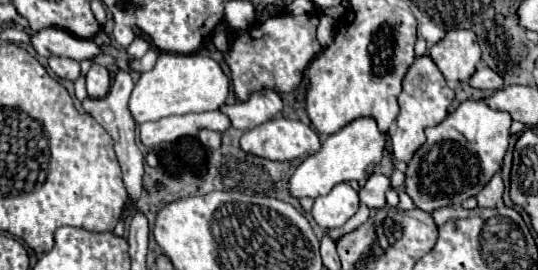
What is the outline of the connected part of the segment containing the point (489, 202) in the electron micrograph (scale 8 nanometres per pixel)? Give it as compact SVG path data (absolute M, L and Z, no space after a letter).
M495 174L491 182L477 194L477 202L481 208L499 208L503 204L503 180L501 174Z

